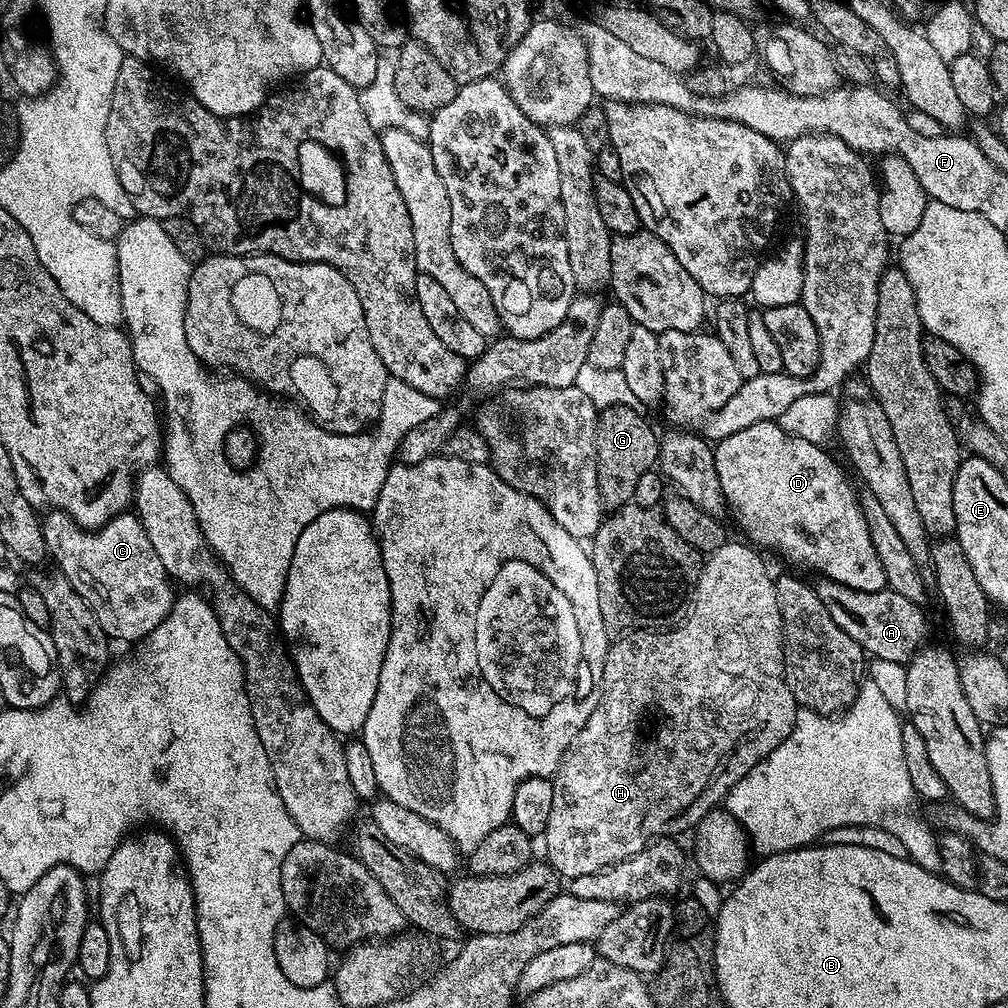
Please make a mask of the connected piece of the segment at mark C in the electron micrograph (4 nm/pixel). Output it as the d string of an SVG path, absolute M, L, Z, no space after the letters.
M131 511L121 512L102 527L89 530L78 527L65 512L49 513L42 520L47 555L90 606L105 636L113 641L131 642L149 636L170 614L174 603L173 581L158 554L154 554L154 546L150 546L139 518Z

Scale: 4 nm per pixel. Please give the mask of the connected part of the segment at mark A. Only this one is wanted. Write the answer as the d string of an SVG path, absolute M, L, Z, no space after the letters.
M820 578L817 581L814 584L816 593L834 622L838 623L854 642L858 642L869 657L874 656L884 662L903 665L925 643L928 624L922 612L924 610L921 605L903 597L897 591L889 588L882 591L858 591L833 580Z

